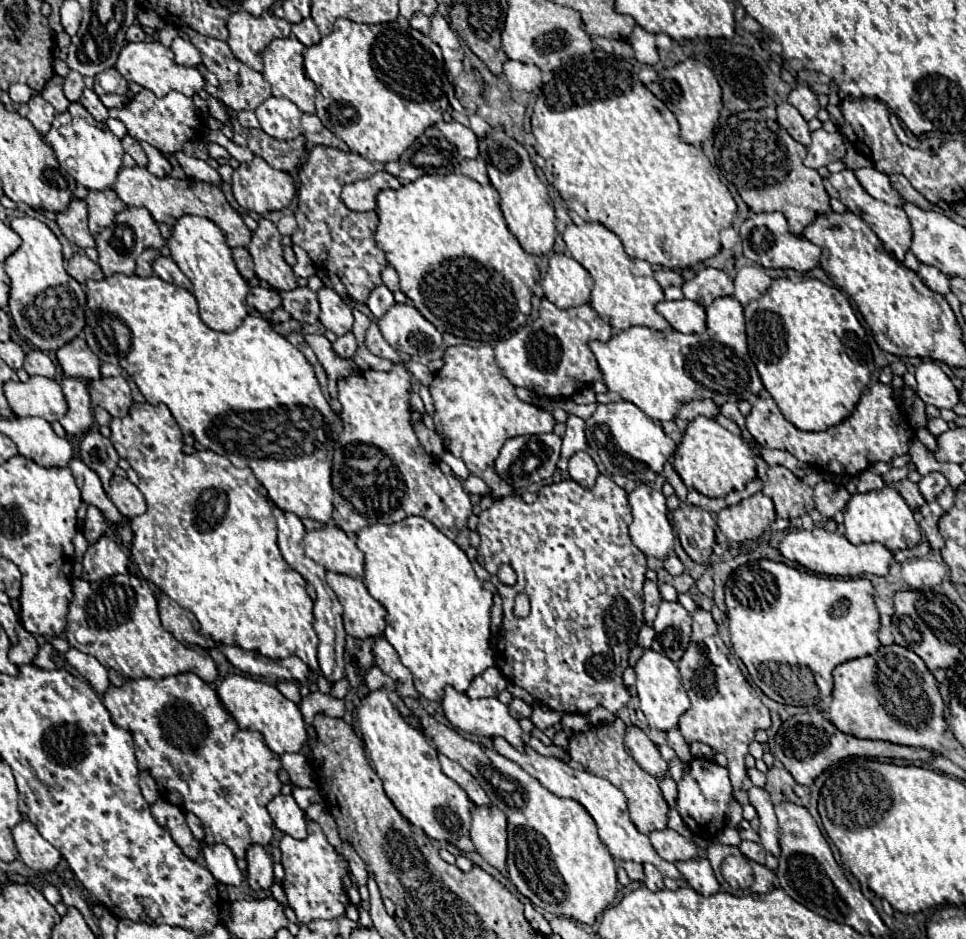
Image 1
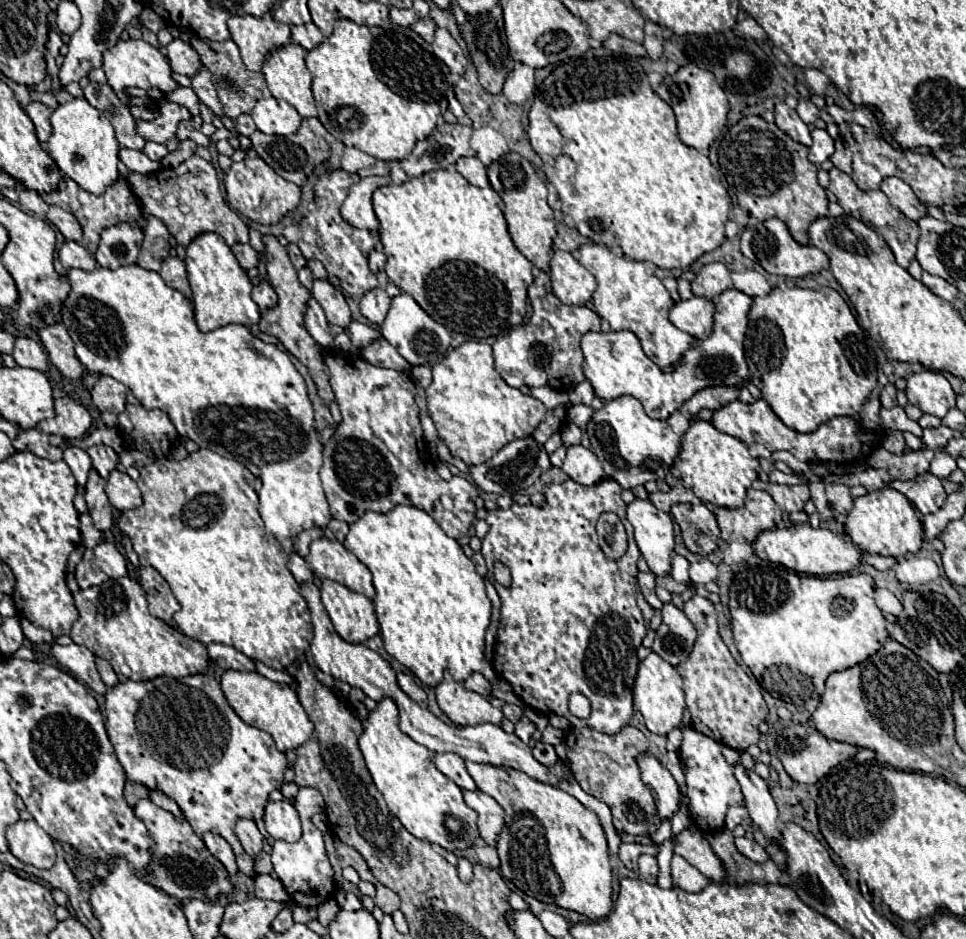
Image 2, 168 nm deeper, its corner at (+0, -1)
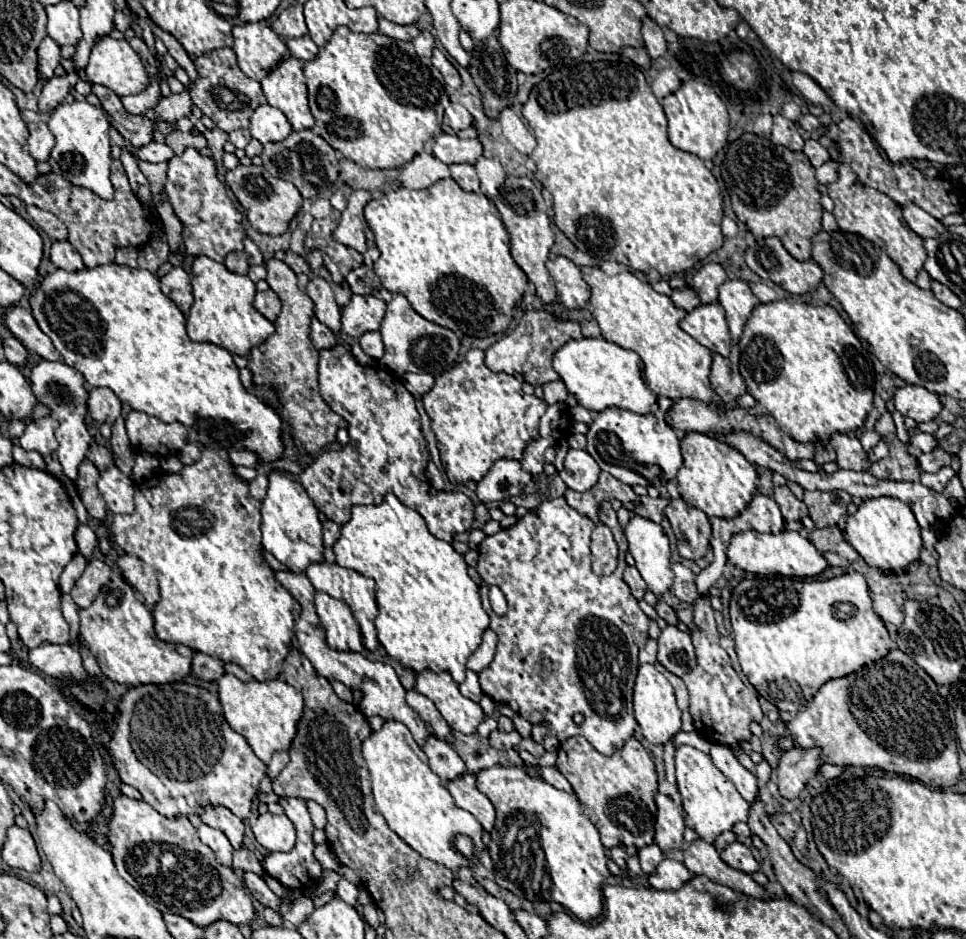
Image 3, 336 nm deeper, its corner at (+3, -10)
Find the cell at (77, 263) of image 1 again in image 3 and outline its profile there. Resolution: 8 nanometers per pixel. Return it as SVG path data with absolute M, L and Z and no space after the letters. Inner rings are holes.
M54 242L52 250L50 250L50 260L56 268L62 268L66 272L80 272L84 270L84 262L82 256L70 246L70 242Z

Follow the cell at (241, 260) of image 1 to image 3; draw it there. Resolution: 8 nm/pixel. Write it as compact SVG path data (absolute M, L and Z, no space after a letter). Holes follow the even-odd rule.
M230 252L224 260L226 268L236 274L248 274L248 258L244 252Z

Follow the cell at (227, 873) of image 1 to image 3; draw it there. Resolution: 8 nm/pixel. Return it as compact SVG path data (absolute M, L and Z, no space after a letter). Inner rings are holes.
M202 824L198 828L198 836L200 836L202 844L206 844L206 846L212 848L212 852L216 854L216 860L222 866L232 866L232 852L234 852L234 848L232 848L232 844L228 842L228 838L220 830Z

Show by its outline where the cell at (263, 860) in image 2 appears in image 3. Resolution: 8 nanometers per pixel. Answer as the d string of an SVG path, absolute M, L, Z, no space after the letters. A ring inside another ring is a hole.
M242 848L242 850L234 852L234 868L238 868L238 870L252 870L258 876L264 874L264 870L260 866L258 854L252 852L252 850L248 850L248 848Z

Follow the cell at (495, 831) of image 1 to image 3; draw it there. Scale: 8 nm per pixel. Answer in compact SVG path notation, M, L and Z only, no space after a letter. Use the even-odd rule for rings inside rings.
M466 774L460 780L452 780L446 786L448 786L448 792L452 794L456 806L468 810L482 824L484 832L494 830L494 820L496 820L494 806L482 792L476 790L474 774Z

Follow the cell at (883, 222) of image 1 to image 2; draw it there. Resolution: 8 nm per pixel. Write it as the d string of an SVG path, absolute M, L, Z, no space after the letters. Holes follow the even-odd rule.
M833 167L833 169L829 171L829 175L831 175L831 185L829 185L829 189L835 193L837 203L845 209L845 213L847 213L847 215L853 215L855 219L859 219L859 221L863 221L863 223L867 223L867 225L873 225L873 229L875 229L875 231L887 241L887 245L891 247L891 251L893 251L897 263L907 269L907 267L909 267L909 261L915 257L917 239L919 239L919 225L917 225L915 221L907 219L907 217L905 217L903 213L899 213L895 207L891 207L889 199L887 199L887 195L885 195L883 191L861 191L861 189L853 183L853 179L851 179L847 173L839 171L837 167Z

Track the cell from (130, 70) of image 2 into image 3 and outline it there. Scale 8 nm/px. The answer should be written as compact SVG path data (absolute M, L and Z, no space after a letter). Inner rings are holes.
M104 36L96 42L96 46L92 48L92 54L90 54L88 68L84 72L92 84L102 84L102 86L110 88L112 92L116 92L120 98L140 94L150 86L150 74L148 74L146 66L142 64L140 56L130 48L130 44L126 40L114 40L110 36Z

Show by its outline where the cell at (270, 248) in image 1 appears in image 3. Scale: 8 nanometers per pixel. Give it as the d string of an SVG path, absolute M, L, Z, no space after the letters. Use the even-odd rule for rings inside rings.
M270 258L266 262L266 282L278 294L282 312L274 322L274 334L260 346L252 348L248 368L254 374L256 384L274 384L280 388L280 414L292 426L292 438L300 452L314 454L326 444L336 440L336 430L344 428L344 420L322 400L318 390L318 350L312 346L308 332L310 320L314 318L312 300L298 290L296 274L282 260Z

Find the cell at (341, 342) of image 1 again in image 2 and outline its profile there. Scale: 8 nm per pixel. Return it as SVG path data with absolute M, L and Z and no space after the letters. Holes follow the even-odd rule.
M353 321L353 323L349 325L349 337L351 337L353 345L361 349L361 347L371 345L375 339L379 339L379 337L381 337L381 331L379 331L379 329L373 329L373 327L369 327L369 325L363 325L363 323Z

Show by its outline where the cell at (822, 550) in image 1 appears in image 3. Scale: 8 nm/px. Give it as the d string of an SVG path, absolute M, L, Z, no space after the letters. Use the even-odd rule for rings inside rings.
M748 530L732 536L728 546L728 562L752 574L784 574L798 578L818 576L830 566L824 554L808 538L788 530L782 534L760 534Z

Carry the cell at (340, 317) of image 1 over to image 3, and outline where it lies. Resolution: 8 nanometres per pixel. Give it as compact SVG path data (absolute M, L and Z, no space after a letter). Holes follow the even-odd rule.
M316 276L316 278L312 278L308 282L306 294L314 302L314 314L316 314L316 318L322 324L326 324L332 332L340 332L340 328L342 328L342 324L340 324L340 308L338 308L336 300L334 300L330 284L324 278Z

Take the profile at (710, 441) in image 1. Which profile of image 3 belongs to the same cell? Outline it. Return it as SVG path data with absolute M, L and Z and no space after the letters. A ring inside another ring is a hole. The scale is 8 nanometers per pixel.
M688 432L682 440L684 464L678 470L678 490L688 506L694 506L708 516L734 518L750 504L756 490L758 472L736 448L700 432Z

